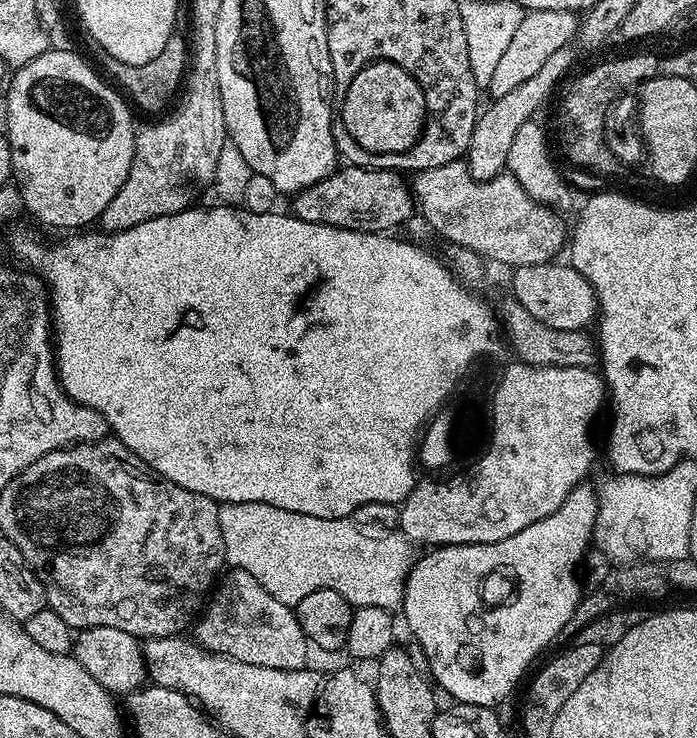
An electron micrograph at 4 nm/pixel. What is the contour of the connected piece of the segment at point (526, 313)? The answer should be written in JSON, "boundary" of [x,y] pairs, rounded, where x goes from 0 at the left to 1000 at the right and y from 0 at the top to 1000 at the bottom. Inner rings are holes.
{"boundary":[[[727,404],[714,416],[714,434],[720,450],[729,454],[729,466],[742,489],[747,493],[778,496],[829,496],[831,499],[854,500],[858,493],[858,461],[848,449],[795,447],[795,442],[783,442],[783,436],[772,436],[755,415],[749,415],[739,404]]]}

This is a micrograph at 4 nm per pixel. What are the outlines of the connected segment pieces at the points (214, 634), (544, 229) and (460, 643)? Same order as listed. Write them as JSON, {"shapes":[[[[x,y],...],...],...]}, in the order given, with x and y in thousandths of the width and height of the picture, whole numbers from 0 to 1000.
{"shapes":[[[[346,770],[320,776],[313,795],[303,804],[301,817],[280,841],[280,851],[281,871],[311,889],[329,889],[341,897],[405,908],[433,905],[443,898],[445,874],[423,828],[399,816],[399,810],[393,810],[393,805],[387,805],[364,778],[353,778],[353,772]]],[[[664,215],[640,225],[605,228],[590,240],[595,280],[608,298],[643,331],[661,331],[680,339],[696,354],[713,352],[739,366],[796,354],[812,336],[812,304],[785,276],[775,276],[749,257],[743,241],[725,230],[702,244],[683,244],[671,234]]],[[[842,654],[831,656],[825,664],[815,671],[812,680],[795,696],[778,702],[778,707],[766,707],[766,713],[755,713],[755,718],[743,718],[732,729],[720,729],[720,734],[707,737],[638,737],[636,740],[621,741],[608,755],[598,757],[593,763],[591,772],[585,779],[585,787],[580,795],[580,817],[577,831],[580,840],[585,844],[585,851],[591,855],[594,866],[603,871],[603,878],[608,882],[607,898],[614,898],[613,909],[623,923],[624,931],[633,939],[638,938],[647,947],[657,954],[684,954],[693,959],[706,959],[717,950],[727,950],[735,943],[733,938],[739,935],[740,925],[752,916],[752,909],[769,894],[769,888],[779,881],[788,871],[796,869],[798,860],[806,848],[812,846],[824,832],[824,827],[831,821],[835,812],[832,802],[832,786],[826,782],[826,768],[832,770],[846,738],[852,732],[855,718],[855,669],[854,660],[844,661]]]]}

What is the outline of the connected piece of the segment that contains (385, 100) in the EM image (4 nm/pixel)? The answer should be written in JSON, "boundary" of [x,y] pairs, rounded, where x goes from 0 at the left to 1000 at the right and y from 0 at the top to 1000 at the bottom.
{"boundary":[[[558,81],[527,87],[495,115],[491,165],[495,180],[532,207],[588,206],[608,173],[610,129],[598,108]]]}

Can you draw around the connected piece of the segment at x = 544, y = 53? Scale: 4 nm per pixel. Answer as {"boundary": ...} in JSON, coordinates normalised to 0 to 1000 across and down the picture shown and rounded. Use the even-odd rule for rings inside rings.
{"boundary":[[[772,14],[753,15],[743,41],[737,41],[737,51],[732,51],[732,62],[720,72],[709,100],[703,100],[703,111],[697,117],[702,131],[710,133],[742,119],[746,112],[766,106],[772,95],[799,68],[816,64],[829,49],[829,22],[818,14]]]}

